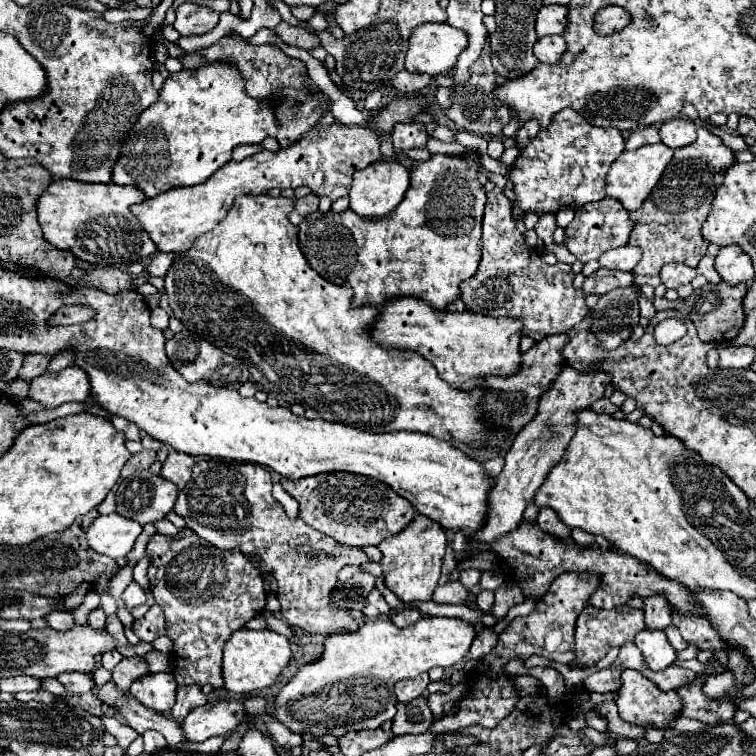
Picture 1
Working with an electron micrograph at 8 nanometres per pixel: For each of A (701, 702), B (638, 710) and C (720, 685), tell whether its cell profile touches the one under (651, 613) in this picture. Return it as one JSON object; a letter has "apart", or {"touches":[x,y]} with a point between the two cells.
{"A":"apart","B":"apart","C":"apart"}

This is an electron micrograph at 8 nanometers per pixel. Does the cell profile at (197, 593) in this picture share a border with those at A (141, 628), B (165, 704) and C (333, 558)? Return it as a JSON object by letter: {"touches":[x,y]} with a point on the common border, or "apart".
{"A":{"touches":[163,616]},"B":{"touches":[174,679]},"C":{"touches":[216,545]}}

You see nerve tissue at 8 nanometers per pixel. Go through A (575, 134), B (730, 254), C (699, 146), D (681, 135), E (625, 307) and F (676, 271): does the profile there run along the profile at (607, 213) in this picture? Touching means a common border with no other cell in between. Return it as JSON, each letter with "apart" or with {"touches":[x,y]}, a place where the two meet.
{"A":{"touches":[590,202]},"B":"apart","C":{"touches":[631,229]},"D":"apart","E":"apart","F":"apart"}

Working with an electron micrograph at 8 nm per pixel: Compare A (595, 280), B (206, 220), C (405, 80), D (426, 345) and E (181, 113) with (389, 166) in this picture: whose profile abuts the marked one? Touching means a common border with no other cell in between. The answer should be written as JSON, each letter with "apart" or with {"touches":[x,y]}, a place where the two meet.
{"A":"apart","B":{"touches":[359,169]},"C":"apart","D":"apart","E":"apart"}

